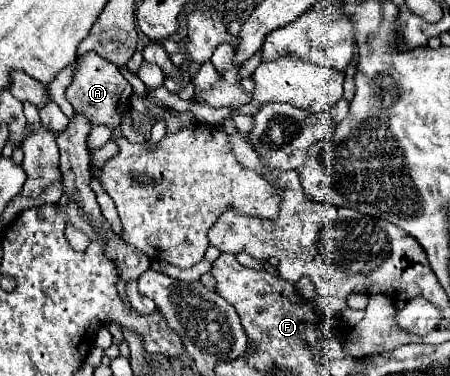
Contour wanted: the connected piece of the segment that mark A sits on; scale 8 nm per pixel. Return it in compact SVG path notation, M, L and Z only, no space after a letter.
M85 54L75 72L73 72L73 82L65 90L65 98L73 104L75 112L85 114L91 124L105 124L109 128L117 128L121 124L121 116L125 110L129 110L129 96L133 88L125 78L121 76L119 68L113 62L107 62L107 58L99 58L99 54Z

